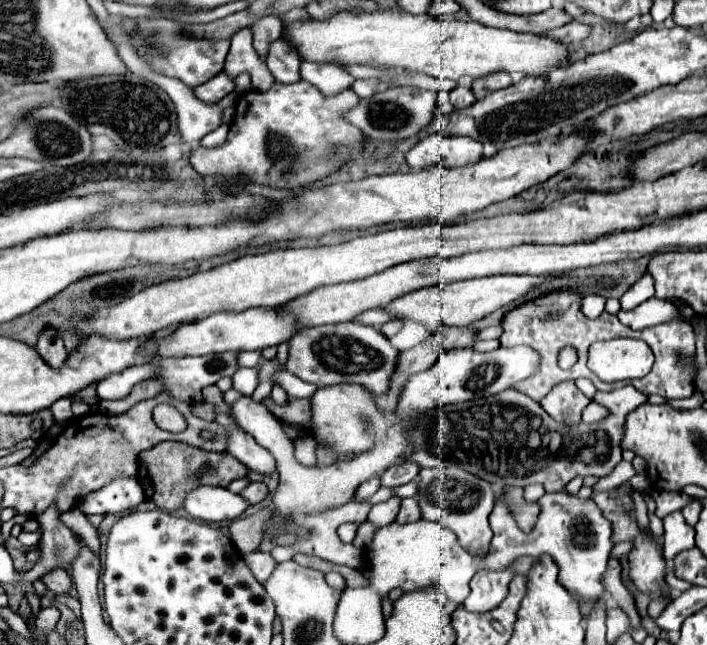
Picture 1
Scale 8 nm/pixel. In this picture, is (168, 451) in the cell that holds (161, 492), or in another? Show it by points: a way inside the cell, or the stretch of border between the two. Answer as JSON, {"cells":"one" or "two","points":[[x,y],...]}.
{"cells":"one","points":[[176,473]]}

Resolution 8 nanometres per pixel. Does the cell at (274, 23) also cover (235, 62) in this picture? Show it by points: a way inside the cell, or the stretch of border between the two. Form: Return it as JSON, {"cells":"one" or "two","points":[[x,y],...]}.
{"cells":"two","points":[[250,27],[253,33],[254,49],[257,51],[257,54],[260,56],[260,59],[263,62],[265,62]]}

